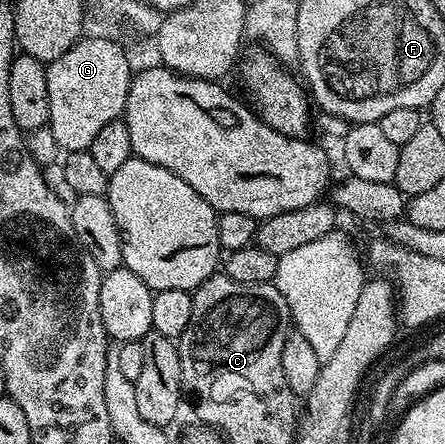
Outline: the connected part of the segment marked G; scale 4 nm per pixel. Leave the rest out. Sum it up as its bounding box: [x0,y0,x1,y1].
[46,37,130,152]

